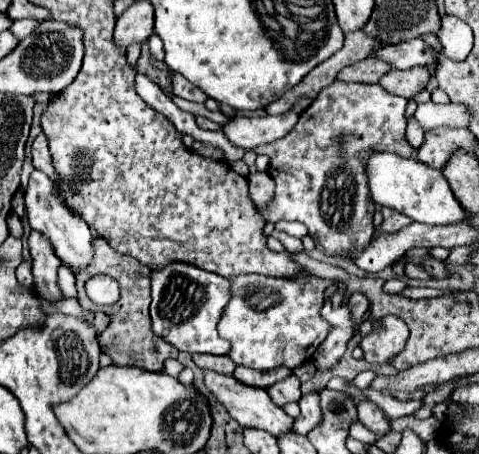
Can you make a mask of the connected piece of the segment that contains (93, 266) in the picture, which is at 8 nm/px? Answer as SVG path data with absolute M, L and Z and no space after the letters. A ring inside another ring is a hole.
M93 239L93 261L83 267L75 279L77 279L77 299L79 305L87 311L103 311L111 323L109 327L97 335L97 343L101 347L101 353L109 355L113 365L131 365L131 367L141 367L145 371L163 371L163 363L165 359L173 359L177 357L177 349L173 345L169 345L167 341L159 339L153 329L151 329L151 319L149 319L149 303L151 303L151 293L149 293L149 273L151 269L147 265L143 265L141 261L135 261L129 255L121 255L117 253L113 247L109 247L109 243L105 239ZM95 273L107 273L113 279L119 281L121 285L121 299L113 305L107 307L97 307L95 303L91 303L85 295L85 281L95 275Z

